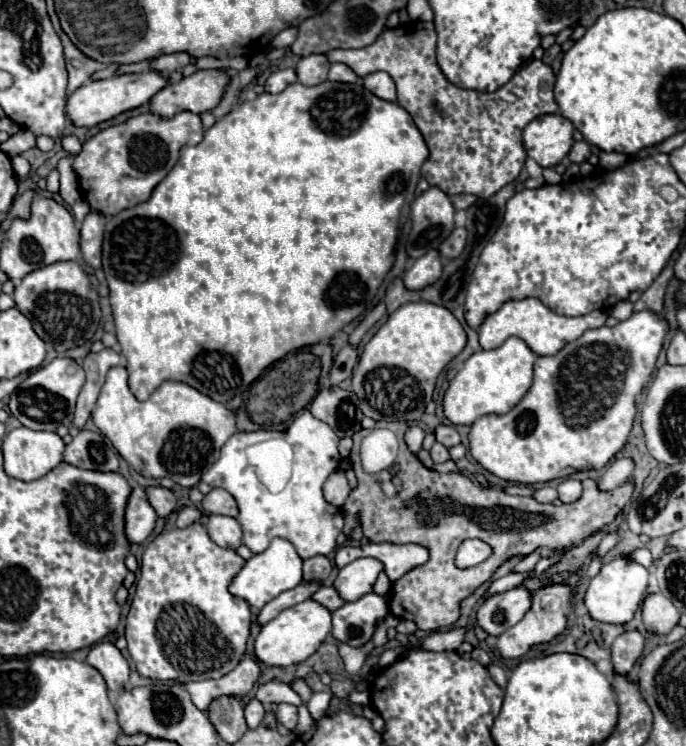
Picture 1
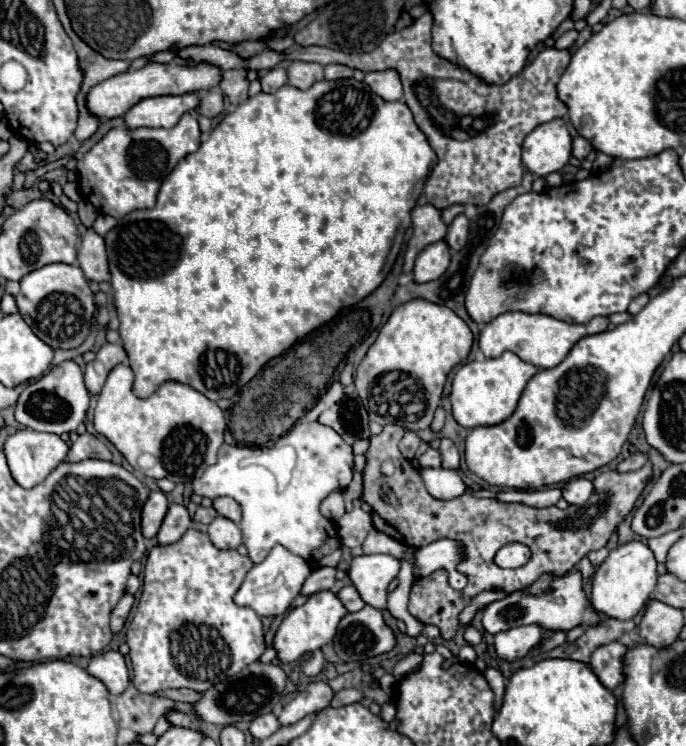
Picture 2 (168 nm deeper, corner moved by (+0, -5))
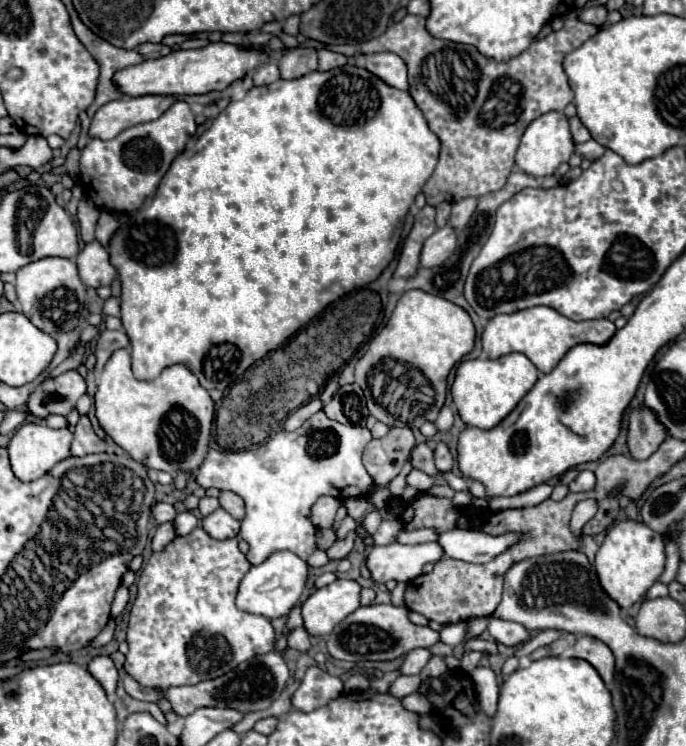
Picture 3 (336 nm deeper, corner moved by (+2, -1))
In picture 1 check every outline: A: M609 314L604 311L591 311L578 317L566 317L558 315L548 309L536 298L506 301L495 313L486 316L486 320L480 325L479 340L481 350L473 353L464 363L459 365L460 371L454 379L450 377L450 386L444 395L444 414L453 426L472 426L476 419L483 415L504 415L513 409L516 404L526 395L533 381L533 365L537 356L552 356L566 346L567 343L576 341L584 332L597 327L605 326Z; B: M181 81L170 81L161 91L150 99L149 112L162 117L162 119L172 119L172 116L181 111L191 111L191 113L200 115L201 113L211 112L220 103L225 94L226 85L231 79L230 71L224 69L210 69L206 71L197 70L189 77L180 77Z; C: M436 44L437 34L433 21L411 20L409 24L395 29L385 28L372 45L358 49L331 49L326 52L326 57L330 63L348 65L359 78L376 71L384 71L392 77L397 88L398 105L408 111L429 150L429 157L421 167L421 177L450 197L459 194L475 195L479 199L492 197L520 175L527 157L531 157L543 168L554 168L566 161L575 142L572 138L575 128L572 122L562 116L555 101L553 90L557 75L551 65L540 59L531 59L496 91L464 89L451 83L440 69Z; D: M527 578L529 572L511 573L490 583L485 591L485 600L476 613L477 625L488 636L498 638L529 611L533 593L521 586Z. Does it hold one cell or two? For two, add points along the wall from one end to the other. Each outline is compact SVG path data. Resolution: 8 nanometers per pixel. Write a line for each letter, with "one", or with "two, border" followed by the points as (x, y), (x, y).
A: two, border (481, 350), (496, 348), (509, 336), (517, 336), (536, 356)
B: one
C: two, border (560, 114), (549, 113), (536, 116), (522, 130), (522, 145), (527, 156)
D: two, border (520, 586), (514, 586), (508, 590), (495, 592), (485, 597)

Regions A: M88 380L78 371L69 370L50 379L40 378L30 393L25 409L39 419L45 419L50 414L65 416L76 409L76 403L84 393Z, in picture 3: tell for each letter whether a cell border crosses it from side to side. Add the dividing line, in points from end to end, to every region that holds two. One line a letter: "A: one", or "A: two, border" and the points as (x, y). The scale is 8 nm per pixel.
A: one

